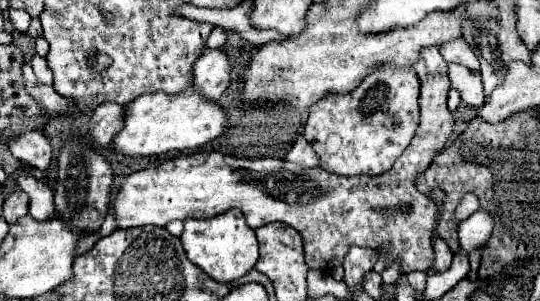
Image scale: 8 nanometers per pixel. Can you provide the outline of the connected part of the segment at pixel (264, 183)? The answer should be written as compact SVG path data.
M428 46L424 50L420 50L420 58L414 66L418 78L420 78L420 126L410 142L410 146L402 152L402 156L394 162L394 166L380 174L380 176L340 176L340 174L332 174L332 172L326 172L326 170L304 170L292 162L286 162L286 160L278 160L278 158L260 158L260 160L244 160L244 158L234 158L234 156L226 156L226 154L220 154L220 152L196 152L196 154L180 154L172 160L166 160L158 166L152 166L152 168L144 168L144 170L138 170L138 172L132 172L124 178L124 184L122 188L116 192L112 204L110 204L110 212L114 212L114 218L118 222L118 228L136 228L136 226L146 226L146 224L152 224L152 226L166 226L168 222L172 220L186 220L186 218L210 218L210 216L216 216L216 214L222 214L230 208L240 208L242 214L246 216L246 224L256 230L260 226L266 226L270 222L284 222L288 226L292 226L294 230L298 230L304 238L304 252L306 252L306 264L310 268L318 268L318 270L334 270L336 266L342 264L342 258L344 254L348 252L348 246L350 244L356 244L356 246L370 246L370 248L376 248L376 250L382 250L382 248L390 248L390 258L388 262L392 262L394 258L400 258L402 260L402 270L404 272L412 272L412 270L428 270L432 266L432 260L434 260L434 250L432 250L432 236L434 236L434 228L436 228L436 212L438 212L438 206L434 200L430 200L428 196L424 196L422 192L416 190L416 178L428 170L428 166L432 164L434 156L446 146L446 140L452 132L452 126L454 126L454 118L452 114L448 112L446 108L446 98L448 98L448 90L450 90L450 82L448 82L448 72L446 72L446 62L444 58L440 56L438 48L436 46Z

